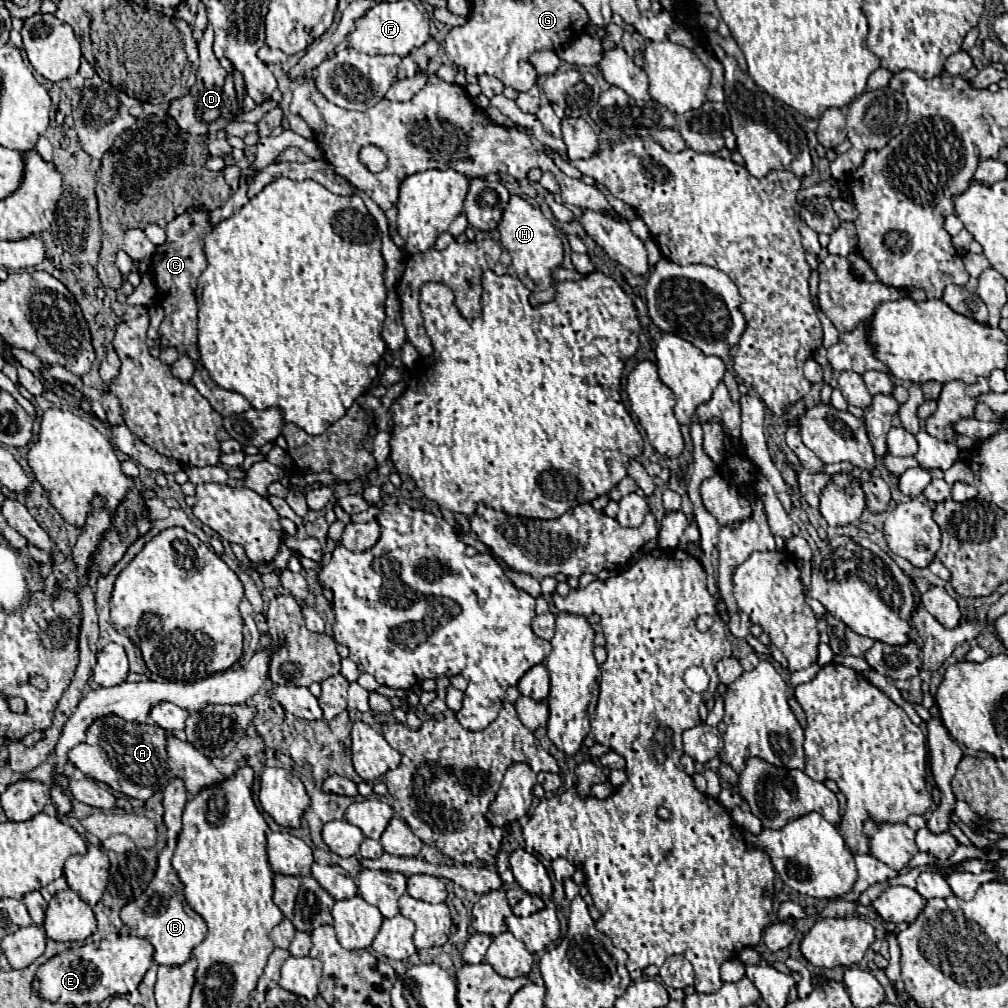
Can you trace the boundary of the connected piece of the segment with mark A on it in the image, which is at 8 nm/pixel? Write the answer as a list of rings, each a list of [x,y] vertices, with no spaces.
[[[116,715],[96,719],[88,729],[86,743],[76,745],[68,753],[68,759],[94,781],[102,781],[114,791],[120,791],[134,799],[148,799],[154,793],[162,791],[164,783],[170,777],[166,731],[156,725],[130,723]]]

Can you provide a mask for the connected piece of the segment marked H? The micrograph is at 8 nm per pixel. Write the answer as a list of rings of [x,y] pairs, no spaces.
[[[512,195],[508,201],[508,207],[504,209],[504,215],[498,223],[500,231],[500,241],[506,247],[506,251],[512,255],[512,267],[518,275],[518,279],[532,291],[532,305],[544,303],[556,297],[556,289],[552,287],[552,269],[562,263],[564,249],[562,241],[558,239],[556,227],[544,217],[540,207],[532,207],[526,199]]]

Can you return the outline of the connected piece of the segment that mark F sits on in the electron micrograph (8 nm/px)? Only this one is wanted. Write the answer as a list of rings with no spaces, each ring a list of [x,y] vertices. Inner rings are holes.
[[[394,1],[394,3],[378,3],[370,9],[358,23],[356,31],[350,33],[348,43],[366,55],[386,55],[394,53],[400,57],[410,55],[420,45],[430,39],[430,21],[422,15],[422,11],[412,1]]]

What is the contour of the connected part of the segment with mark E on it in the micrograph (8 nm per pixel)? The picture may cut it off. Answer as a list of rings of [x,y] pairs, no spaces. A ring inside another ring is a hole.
[[[116,935],[102,939],[98,945],[88,943],[80,949],[68,949],[58,953],[50,961],[46,961],[38,969],[38,979],[34,981],[34,989],[42,999],[60,1001],[64,1005],[92,1005],[102,1003],[108,997],[128,995],[138,989],[146,971],[154,965],[154,947],[140,937],[132,935]]]

